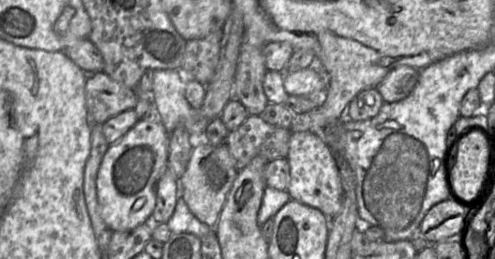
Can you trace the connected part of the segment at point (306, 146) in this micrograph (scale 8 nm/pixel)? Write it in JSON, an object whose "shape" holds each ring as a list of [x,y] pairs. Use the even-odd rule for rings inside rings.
{"shape":[[[312,132],[291,133],[287,160],[291,199],[320,210],[329,219],[336,216],[342,209],[343,188],[336,160],[324,138]]]}

